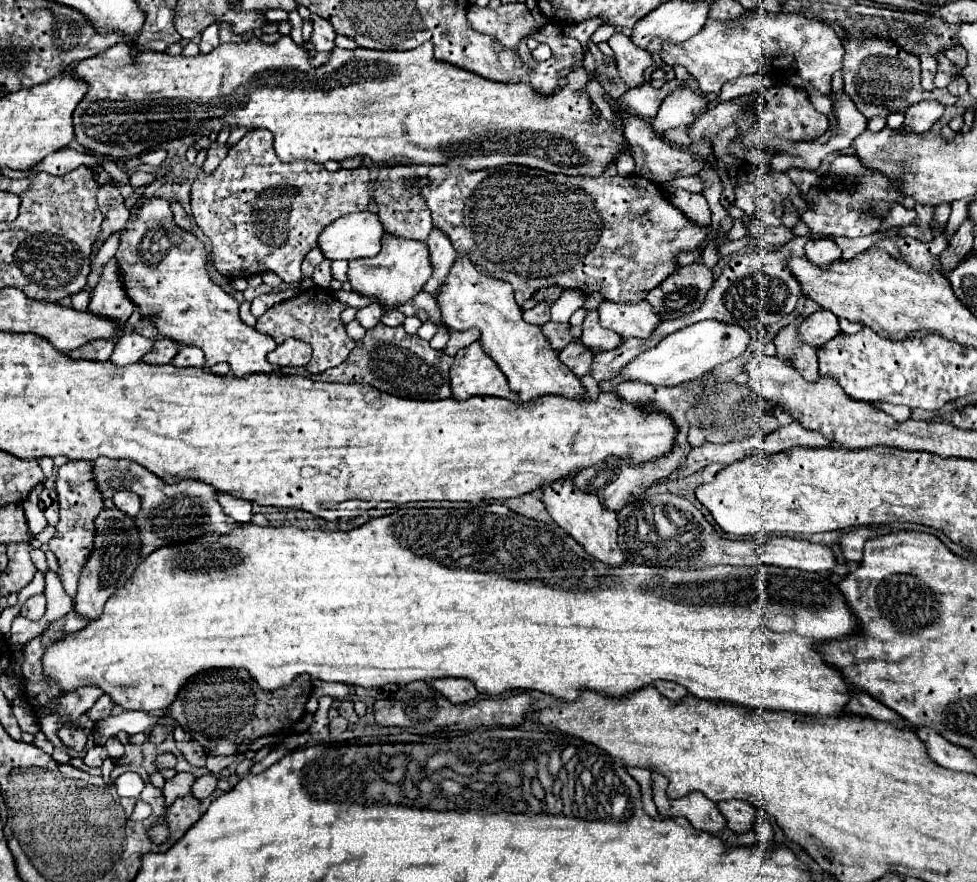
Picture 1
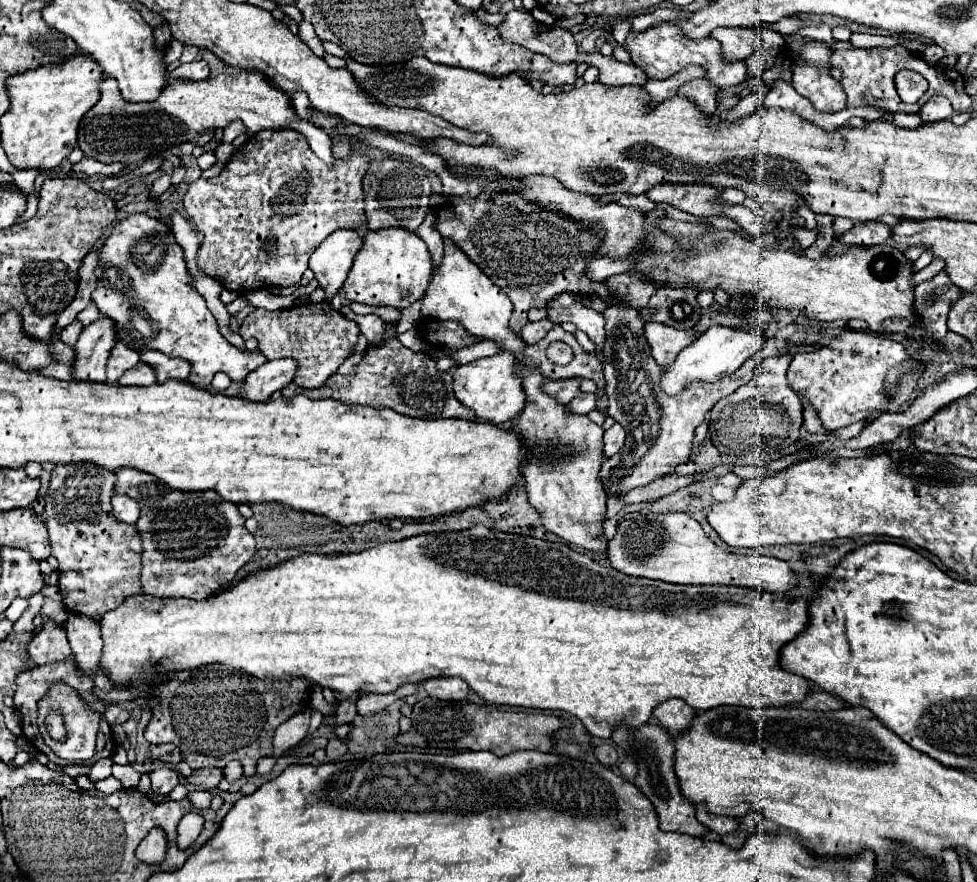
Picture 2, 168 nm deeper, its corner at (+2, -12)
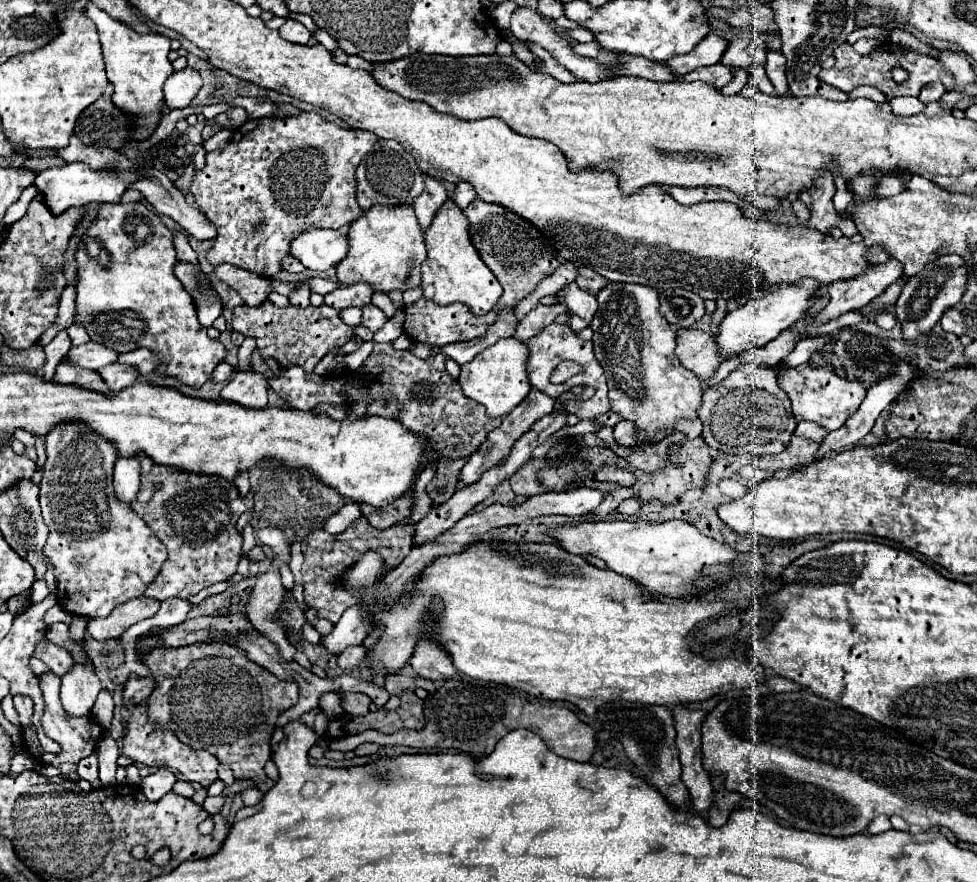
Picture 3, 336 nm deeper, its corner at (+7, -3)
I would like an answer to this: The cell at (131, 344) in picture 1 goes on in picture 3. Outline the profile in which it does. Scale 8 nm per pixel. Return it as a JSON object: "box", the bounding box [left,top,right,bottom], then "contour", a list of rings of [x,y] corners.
{"box":[67,340,117,370],"contour":[[[89,340],[87,344],[81,344],[81,346],[75,346],[67,352],[67,358],[69,362],[73,364],[79,364],[81,368],[89,368],[89,370],[99,370],[107,364],[113,364],[117,362],[117,352],[99,344],[99,342],[93,342]]]}

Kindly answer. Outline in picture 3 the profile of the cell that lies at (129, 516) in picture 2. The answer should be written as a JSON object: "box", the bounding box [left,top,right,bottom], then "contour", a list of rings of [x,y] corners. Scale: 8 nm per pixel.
{"box":[113,458,139,506],"contour":[[[117,458],[115,462],[115,476],[113,476],[113,486],[115,486],[115,496],[131,506],[139,494],[139,458]]]}

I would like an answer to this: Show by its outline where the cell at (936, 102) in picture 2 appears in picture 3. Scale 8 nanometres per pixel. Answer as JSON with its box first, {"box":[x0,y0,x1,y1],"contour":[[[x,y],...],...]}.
{"box":[919,82,945,104],"contour":[[[931,82],[931,84],[927,84],[927,86],[921,88],[919,100],[921,100],[923,104],[929,104],[929,102],[939,100],[943,94],[945,94],[945,86],[943,86],[941,82]]]}

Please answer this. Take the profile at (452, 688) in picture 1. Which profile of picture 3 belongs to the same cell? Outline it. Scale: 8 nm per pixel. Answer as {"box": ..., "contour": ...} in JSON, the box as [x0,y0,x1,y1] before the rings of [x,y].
{"box":[409,640,457,682],"contour":[[[419,640],[409,664],[417,676],[433,682],[449,680],[457,676],[457,670],[451,664],[449,654],[431,640]]]}

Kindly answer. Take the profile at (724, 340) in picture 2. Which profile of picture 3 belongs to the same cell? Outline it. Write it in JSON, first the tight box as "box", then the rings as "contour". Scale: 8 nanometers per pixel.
{"box":[715,280,821,356],"contour":[[[801,280],[799,284],[783,286],[765,298],[751,300],[745,306],[741,306],[733,312],[727,312],[727,316],[719,324],[719,332],[715,334],[717,352],[733,356],[733,354],[745,352],[749,348],[765,346],[769,340],[777,338],[785,328],[789,328],[799,318],[803,318],[807,314],[807,308],[811,306],[811,300],[819,294],[821,294],[821,290],[815,280]]]}

